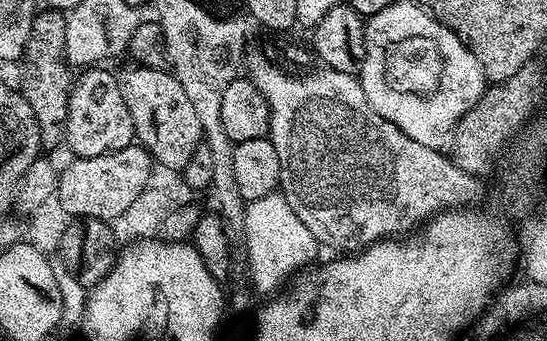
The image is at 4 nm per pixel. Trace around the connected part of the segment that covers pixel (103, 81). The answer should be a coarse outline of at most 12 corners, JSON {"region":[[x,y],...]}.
{"region":[[116,75],[71,83],[65,139],[75,158],[132,145]]}

